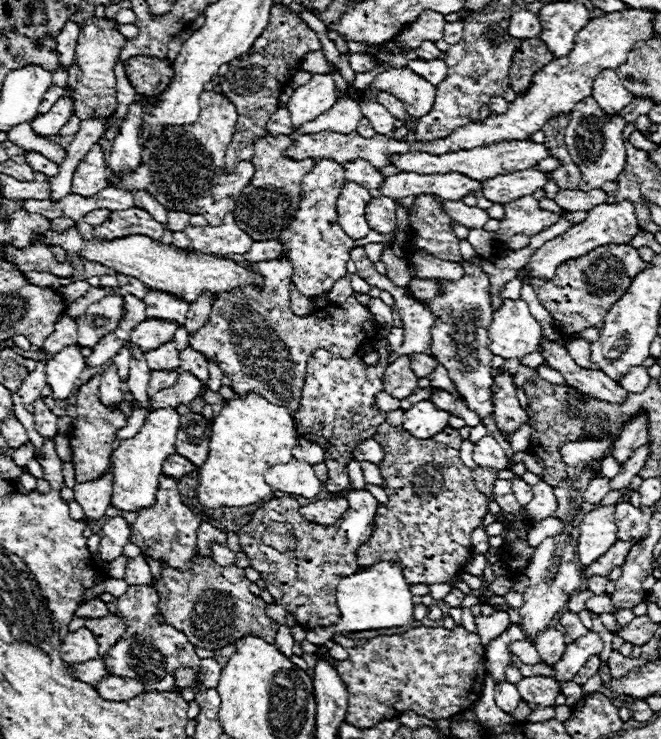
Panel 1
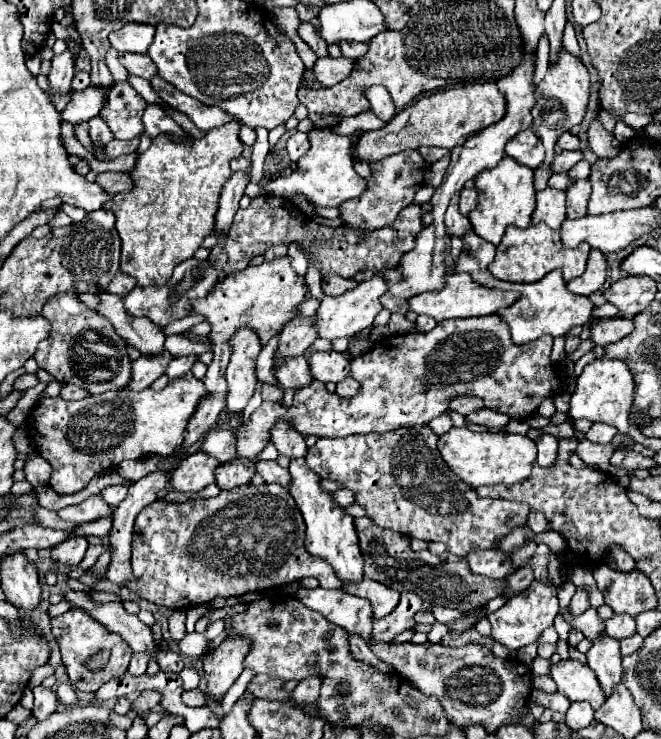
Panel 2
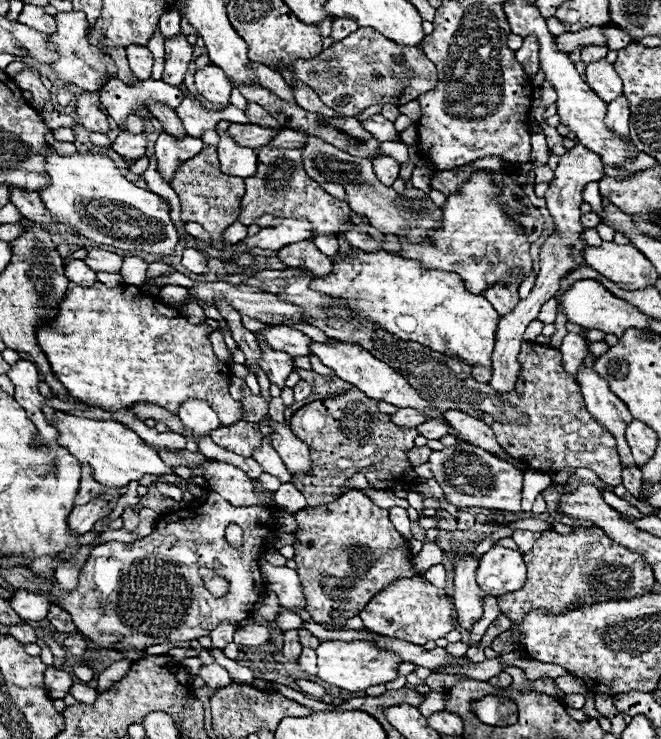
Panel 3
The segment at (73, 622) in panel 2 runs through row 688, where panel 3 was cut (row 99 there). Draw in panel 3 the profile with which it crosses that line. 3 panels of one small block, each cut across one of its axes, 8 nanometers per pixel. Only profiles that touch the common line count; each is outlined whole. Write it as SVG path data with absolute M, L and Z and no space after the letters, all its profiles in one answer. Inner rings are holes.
M84 92L76 98L78 102L78 122L88 130L88 132L102 132L106 134L108 128L108 120L106 114L100 110L100 100L98 100L98 92Z

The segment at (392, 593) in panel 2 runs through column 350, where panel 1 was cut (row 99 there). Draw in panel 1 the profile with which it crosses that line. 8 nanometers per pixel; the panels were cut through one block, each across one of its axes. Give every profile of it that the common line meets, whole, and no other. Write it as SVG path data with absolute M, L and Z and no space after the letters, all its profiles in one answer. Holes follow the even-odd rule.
M592 96L584 98L584 102L578 102L572 108L568 128L564 130L564 140L566 140L566 148L572 162L582 172L580 186L578 186L580 190L588 192L594 188L602 188L604 182L614 182L620 170L624 170L624 164L626 164L626 150L624 150L624 140L622 140L624 126L626 122L620 114L614 114L608 120L608 114L600 110L600 106L596 104Z

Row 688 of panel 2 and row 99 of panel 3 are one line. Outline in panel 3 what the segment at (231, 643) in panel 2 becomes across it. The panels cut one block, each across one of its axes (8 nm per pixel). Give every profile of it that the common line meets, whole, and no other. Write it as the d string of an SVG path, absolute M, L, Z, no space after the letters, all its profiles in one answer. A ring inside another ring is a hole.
M214 64L204 66L202 70L198 70L198 72L194 74L194 80L196 80L198 92L200 92L208 102L222 104L222 106L228 106L228 104L230 104L232 84L228 82L226 74L224 74L218 66L214 66Z

